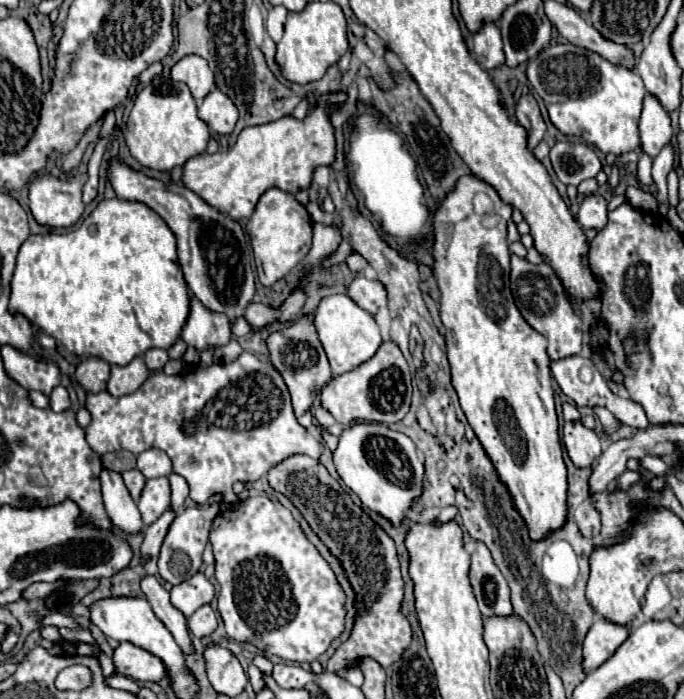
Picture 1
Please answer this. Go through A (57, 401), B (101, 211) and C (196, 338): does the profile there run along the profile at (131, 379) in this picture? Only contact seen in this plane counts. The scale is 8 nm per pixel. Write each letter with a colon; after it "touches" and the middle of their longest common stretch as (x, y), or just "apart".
A: apart
B: touches (128, 362)
C: apart

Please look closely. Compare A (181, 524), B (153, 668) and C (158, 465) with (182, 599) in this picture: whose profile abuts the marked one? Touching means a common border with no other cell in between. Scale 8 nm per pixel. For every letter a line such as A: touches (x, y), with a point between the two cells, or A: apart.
A: touches (187, 579)
B: apart
C: apart

